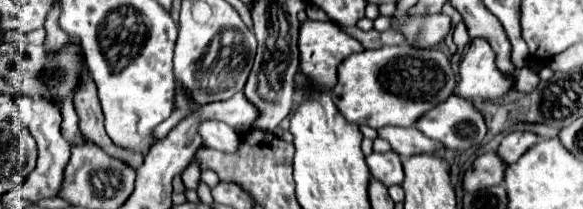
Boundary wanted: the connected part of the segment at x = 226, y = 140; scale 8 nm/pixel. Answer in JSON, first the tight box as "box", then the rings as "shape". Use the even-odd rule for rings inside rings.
{"box":[200,121,240,153],"shape":[[[208,121],[208,123],[202,123],[200,133],[202,133],[206,147],[212,147],[212,149],[218,149],[224,153],[236,153],[238,151],[240,137],[228,125],[222,125],[218,121]]]}

